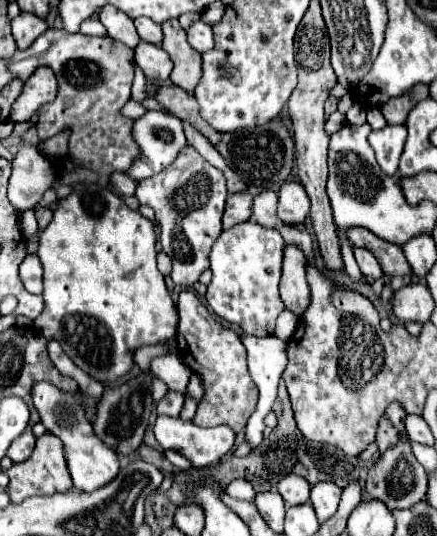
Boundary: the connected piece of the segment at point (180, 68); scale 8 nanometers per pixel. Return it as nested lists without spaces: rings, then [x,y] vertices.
[[[168,20],[162,24],[164,30],[164,42],[162,48],[168,52],[168,56],[174,62],[174,70],[170,80],[184,88],[188,94],[192,94],[192,88],[200,82],[200,54],[188,44],[186,32],[180,28],[178,20]]]

